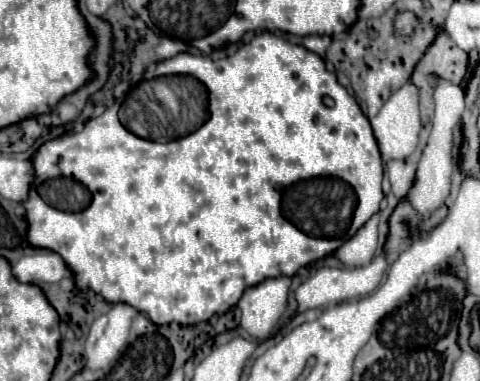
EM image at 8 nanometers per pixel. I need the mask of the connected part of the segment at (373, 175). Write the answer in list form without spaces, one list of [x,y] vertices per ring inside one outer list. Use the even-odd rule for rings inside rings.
[[[271,32],[256,34],[251,42],[241,44],[233,56],[227,56],[227,58],[217,60],[217,62],[207,58],[207,56],[193,56],[191,53],[183,52],[172,58],[167,58],[167,60],[161,60],[155,66],[155,70],[144,74],[144,78],[152,79],[173,74],[191,74],[191,76],[199,78],[209,88],[211,116],[199,130],[195,130],[193,134],[179,138],[179,140],[165,142],[165,146],[161,146],[159,142],[137,138],[135,134],[129,134],[129,130],[125,130],[125,126],[119,122],[120,108],[119,104],[115,104],[113,108],[107,108],[101,116],[91,118],[81,132],[65,134],[61,138],[45,142],[33,158],[34,185],[41,185],[50,178],[57,178],[57,176],[75,178],[91,190],[91,194],[93,194],[91,206],[85,212],[77,212],[77,214],[59,212],[43,202],[43,198],[37,194],[35,187],[31,188],[29,198],[23,202],[23,206],[27,210],[27,222],[29,222],[29,244],[37,246],[37,248],[49,248],[49,250],[61,254],[63,260],[67,262],[67,266],[73,270],[75,282],[79,288],[89,286],[93,292],[101,294],[107,302],[131,304],[133,308],[143,312],[147,318],[151,318],[155,324],[169,324],[169,322],[197,324],[201,320],[209,320],[213,314],[223,314],[229,308],[233,308],[239,302],[245,288],[255,286],[257,282],[263,282],[265,278],[295,276],[295,272],[301,266],[309,266],[317,258],[321,258],[321,256],[325,258],[325,256],[333,254],[343,242],[347,242],[347,239],[352,237],[379,210],[379,202],[383,200],[383,160],[367,116],[363,114],[363,110],[355,102],[355,98],[347,92],[347,88],[339,84],[337,74],[335,72],[331,74],[327,70],[321,56],[317,56],[315,52],[311,52],[303,46],[291,44],[280,34]],[[323,96],[331,96],[335,100],[335,106],[333,108],[323,106],[323,102],[321,102]],[[283,216],[289,220],[295,220],[297,226],[293,226]]]

